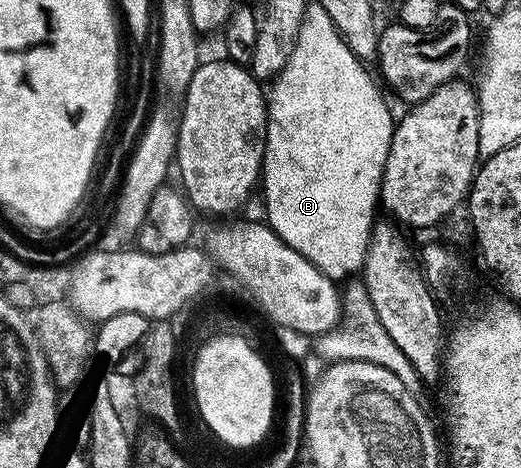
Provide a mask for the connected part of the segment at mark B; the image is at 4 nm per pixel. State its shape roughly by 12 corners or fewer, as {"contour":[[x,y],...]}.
{"contour":[[343,42],[267,95],[267,223],[365,270],[393,119]]}

